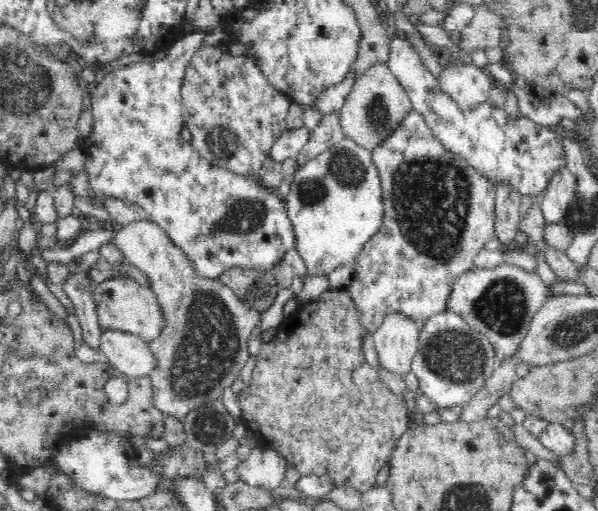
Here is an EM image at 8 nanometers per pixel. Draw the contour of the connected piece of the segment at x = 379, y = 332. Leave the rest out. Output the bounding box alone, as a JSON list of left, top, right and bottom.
[371,312,419,376]

